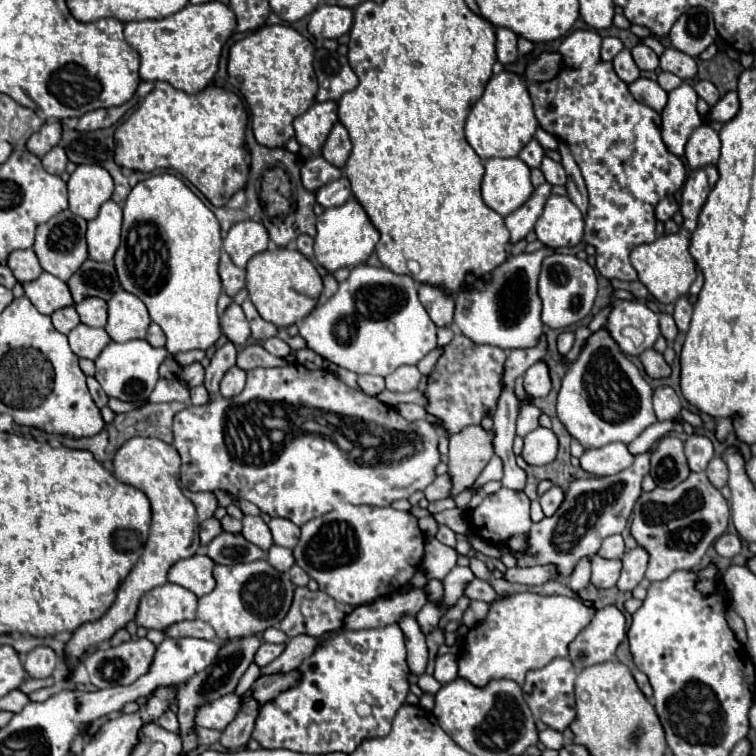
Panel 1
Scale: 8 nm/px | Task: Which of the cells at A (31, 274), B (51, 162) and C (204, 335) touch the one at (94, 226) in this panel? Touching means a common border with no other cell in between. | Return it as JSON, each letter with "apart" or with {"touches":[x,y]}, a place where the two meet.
{"A":"apart","B":"apart","C":{"touches":[120,233]}}

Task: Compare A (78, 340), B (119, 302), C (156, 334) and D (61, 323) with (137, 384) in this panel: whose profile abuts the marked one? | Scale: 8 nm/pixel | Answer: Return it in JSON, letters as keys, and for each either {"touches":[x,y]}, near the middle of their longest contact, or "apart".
{"A":{"touches":[102,349]},"B":{"touches":[128,340]},"C":{"touches":[153,345]},"D":"apart"}

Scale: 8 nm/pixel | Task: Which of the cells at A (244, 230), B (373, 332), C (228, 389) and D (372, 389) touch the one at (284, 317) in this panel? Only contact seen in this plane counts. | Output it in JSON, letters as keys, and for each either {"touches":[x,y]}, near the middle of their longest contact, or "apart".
{"A":{"touches":[254,256]},"B":{"touches":[308,314]},"C":"apart","D":"apart"}

